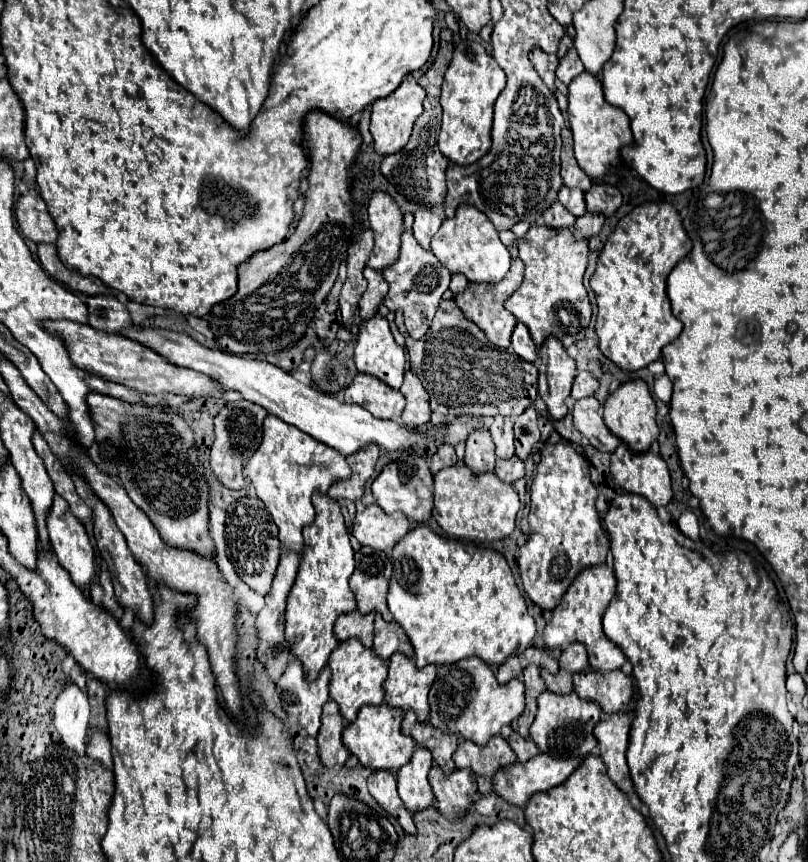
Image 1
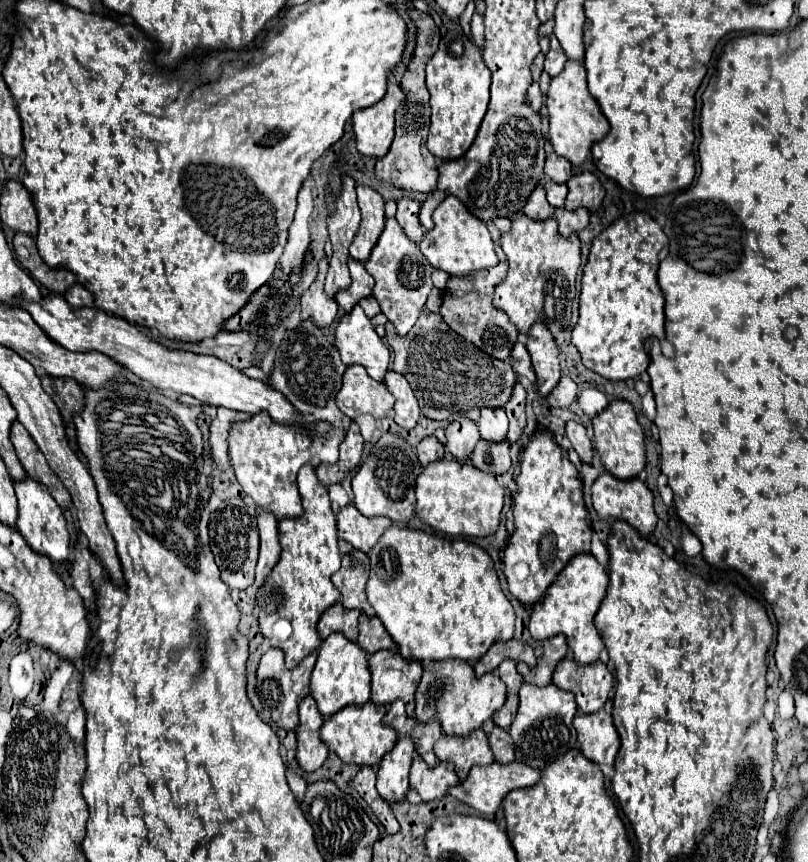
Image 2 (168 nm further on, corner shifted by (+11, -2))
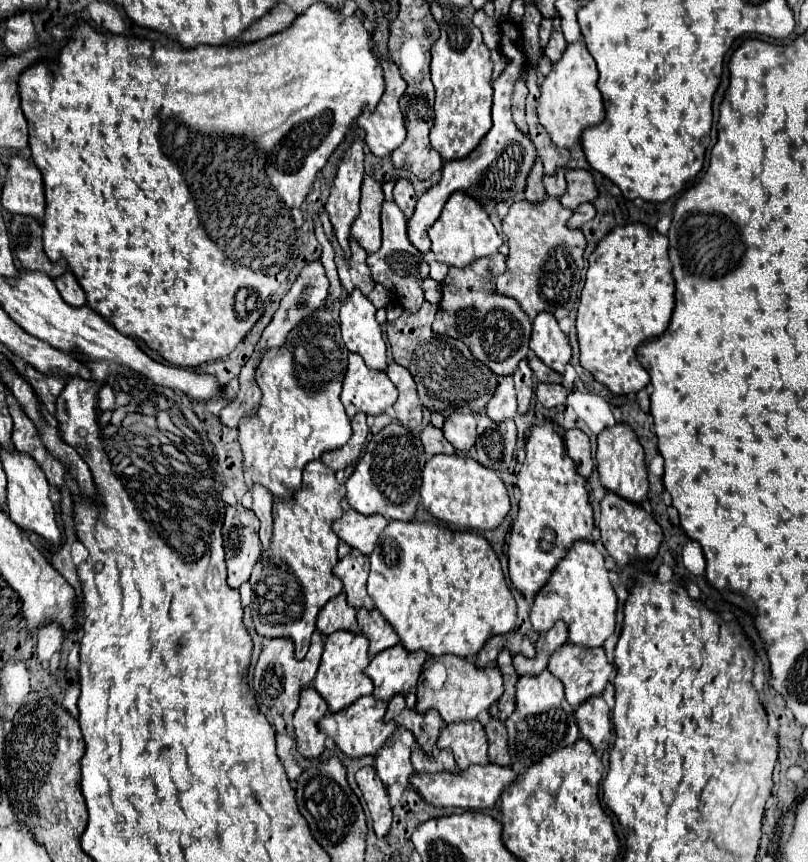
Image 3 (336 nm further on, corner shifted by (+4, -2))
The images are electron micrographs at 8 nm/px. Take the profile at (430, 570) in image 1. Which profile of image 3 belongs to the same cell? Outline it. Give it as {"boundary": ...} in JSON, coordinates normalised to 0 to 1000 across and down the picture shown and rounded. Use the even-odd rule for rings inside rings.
{"boundary":[[[481,604],[481,609],[472,616],[469,628],[464,630],[464,637],[457,644],[457,648],[459,648],[459,665],[457,665],[457,672],[454,672],[454,688],[464,697],[464,704],[472,709],[472,713],[486,725],[489,734],[494,737],[499,751],[504,755],[524,753],[536,762],[538,760],[553,760],[553,758],[566,760],[566,762],[578,762],[578,760],[593,758],[593,753],[598,751],[603,739],[623,737],[623,734],[637,730],[640,704],[637,704],[637,695],[635,695],[635,690],[632,690],[632,686],[630,686],[630,681],[625,676],[620,653],[618,653],[610,635],[605,632],[605,628],[598,621],[588,618],[588,616],[568,616],[568,614],[553,611],[548,607],[536,607],[536,604]]]}

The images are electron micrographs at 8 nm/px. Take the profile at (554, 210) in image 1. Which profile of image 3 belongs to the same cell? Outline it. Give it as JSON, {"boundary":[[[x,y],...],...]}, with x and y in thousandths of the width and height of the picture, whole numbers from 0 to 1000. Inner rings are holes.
{"boundary":[[[662,184],[655,203],[652,203],[652,217],[650,217],[650,231],[662,235],[662,233],[672,233],[675,219],[672,219],[672,191],[667,184]]]}

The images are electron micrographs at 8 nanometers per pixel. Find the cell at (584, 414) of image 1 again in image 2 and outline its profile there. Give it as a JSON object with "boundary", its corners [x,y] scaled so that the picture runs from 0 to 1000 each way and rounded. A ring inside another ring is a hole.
{"boundary":[[[703,488],[700,491],[700,507],[705,509],[710,523],[718,528],[720,535],[730,537],[735,526],[735,512],[728,507],[725,495],[718,488]]]}

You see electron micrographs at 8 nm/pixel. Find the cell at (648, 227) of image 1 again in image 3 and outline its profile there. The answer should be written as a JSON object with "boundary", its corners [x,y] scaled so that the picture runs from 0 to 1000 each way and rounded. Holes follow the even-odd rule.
{"boundary":[[[796,261],[761,263],[731,294],[726,326],[719,338],[714,358],[714,393],[717,393],[717,419],[736,442],[749,447],[759,458],[778,458],[803,447],[803,433],[793,426],[786,414],[786,405],[801,391],[818,389],[833,363],[835,328],[830,319],[830,303],[825,298],[825,275],[806,268]]]}

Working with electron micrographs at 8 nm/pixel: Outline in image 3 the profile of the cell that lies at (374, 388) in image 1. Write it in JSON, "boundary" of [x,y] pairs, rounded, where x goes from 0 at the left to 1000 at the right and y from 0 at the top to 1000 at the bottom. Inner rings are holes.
{"boundary":[[[432,410],[432,426],[425,440],[422,468],[432,484],[449,477],[452,481],[469,481],[491,465],[491,451],[476,430],[462,430],[452,419]]]}

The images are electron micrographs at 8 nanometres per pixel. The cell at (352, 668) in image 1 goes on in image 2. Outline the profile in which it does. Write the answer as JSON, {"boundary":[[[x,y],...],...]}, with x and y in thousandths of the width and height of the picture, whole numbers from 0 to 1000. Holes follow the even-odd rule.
{"boundary":[[[411,734],[403,739],[394,753],[394,767],[384,788],[384,804],[394,816],[394,823],[401,834],[408,834],[413,827],[428,818],[458,813],[458,776],[455,760],[423,734]]]}

